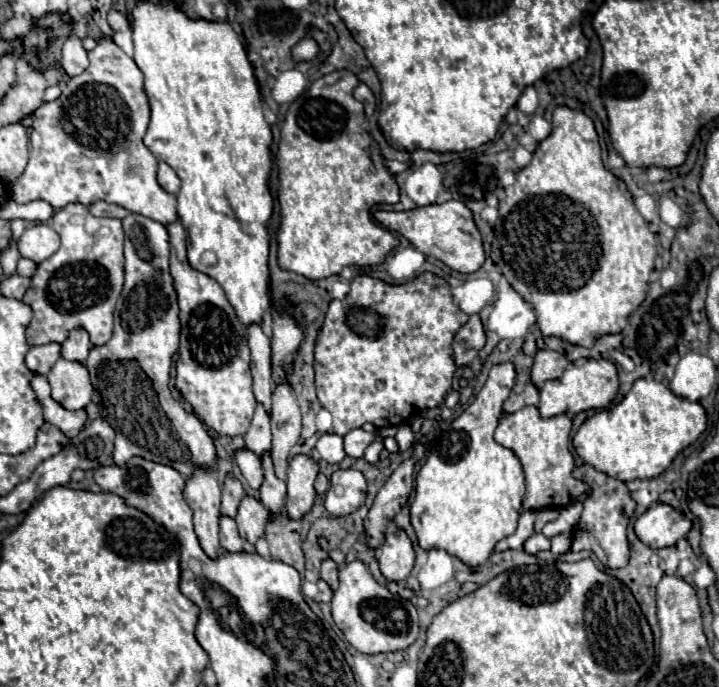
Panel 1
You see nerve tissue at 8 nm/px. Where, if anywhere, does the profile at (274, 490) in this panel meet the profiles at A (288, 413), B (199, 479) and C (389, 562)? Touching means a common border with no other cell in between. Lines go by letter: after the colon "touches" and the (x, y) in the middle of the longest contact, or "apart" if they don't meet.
A: touches (274, 469)
B: apart
C: apart

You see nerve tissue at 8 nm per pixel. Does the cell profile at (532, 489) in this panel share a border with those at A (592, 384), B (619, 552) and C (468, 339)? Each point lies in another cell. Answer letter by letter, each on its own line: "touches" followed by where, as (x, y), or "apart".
A: touches (552, 415)
B: touches (582, 481)
C: apart

